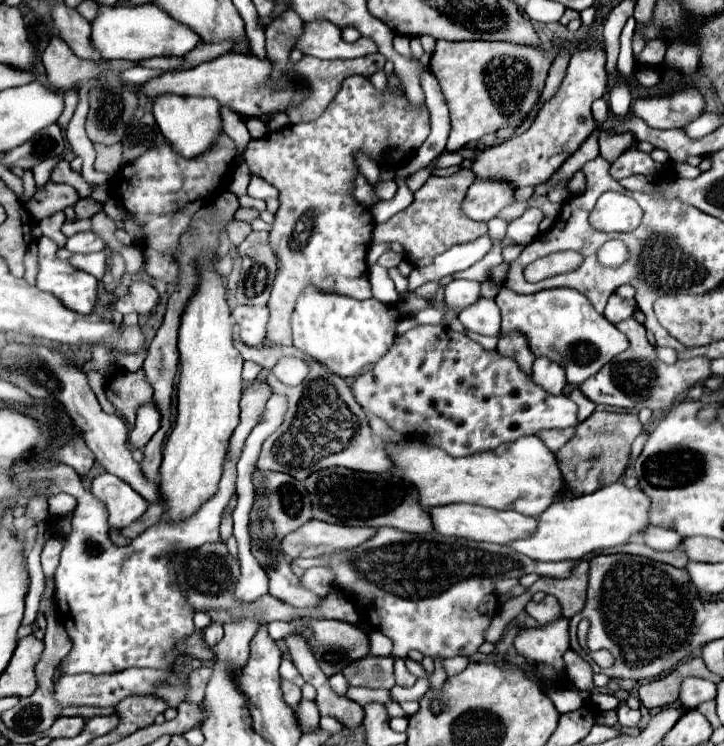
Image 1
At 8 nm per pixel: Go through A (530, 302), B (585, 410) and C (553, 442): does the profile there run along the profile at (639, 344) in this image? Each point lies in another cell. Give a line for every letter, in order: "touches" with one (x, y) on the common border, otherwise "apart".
A: touches (613, 357)
B: touches (585, 397)
C: apart

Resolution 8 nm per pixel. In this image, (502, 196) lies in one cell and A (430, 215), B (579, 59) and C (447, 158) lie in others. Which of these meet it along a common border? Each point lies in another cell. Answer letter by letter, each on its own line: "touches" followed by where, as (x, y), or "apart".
A: touches (464, 198)
B: touches (497, 180)
C: apart

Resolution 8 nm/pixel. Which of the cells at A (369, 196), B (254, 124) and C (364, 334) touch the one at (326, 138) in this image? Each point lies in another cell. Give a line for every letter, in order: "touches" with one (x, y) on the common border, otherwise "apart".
A: touches (355, 197)
B: touches (261, 137)
C: touches (325, 290)

